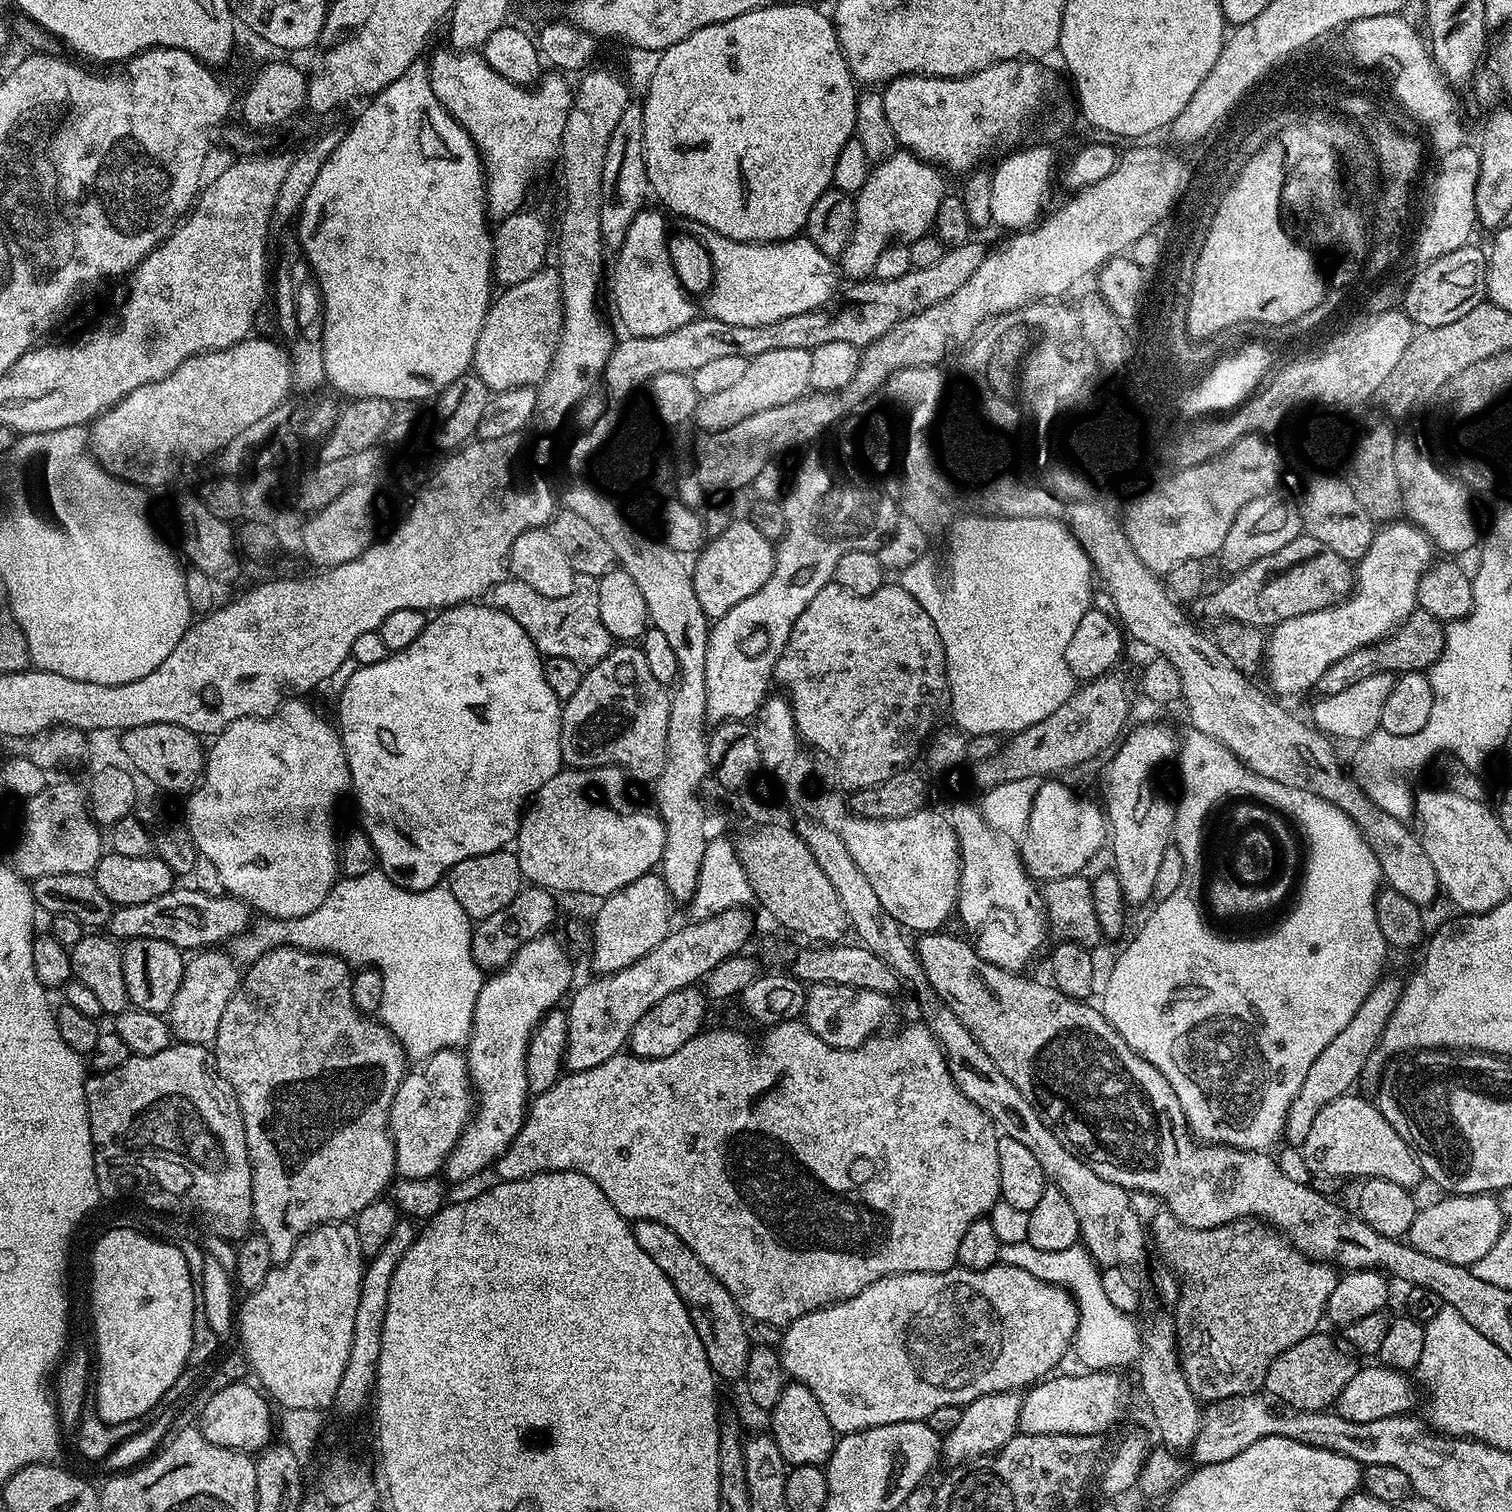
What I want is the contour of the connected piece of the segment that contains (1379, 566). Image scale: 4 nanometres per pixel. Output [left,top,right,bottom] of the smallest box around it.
[1266,522,1434,696]

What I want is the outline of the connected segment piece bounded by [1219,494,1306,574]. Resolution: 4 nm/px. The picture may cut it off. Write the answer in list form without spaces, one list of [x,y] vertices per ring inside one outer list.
[[[1280,494],[1259,496],[1241,510],[1238,518],[1234,518],[1219,555],[1224,556],[1224,564],[1229,568],[1227,571],[1235,574],[1247,564],[1253,564],[1255,560],[1274,554],[1274,550],[1282,550],[1286,542],[1294,542],[1294,538],[1298,538],[1305,528],[1301,509],[1299,512],[1290,501],[1283,500]]]

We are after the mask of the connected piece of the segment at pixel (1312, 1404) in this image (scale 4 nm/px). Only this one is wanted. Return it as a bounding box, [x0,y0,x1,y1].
[1262,1333,1354,1412]

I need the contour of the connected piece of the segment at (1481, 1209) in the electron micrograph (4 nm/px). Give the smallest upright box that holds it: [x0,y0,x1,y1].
[1406,1194,1506,1266]

